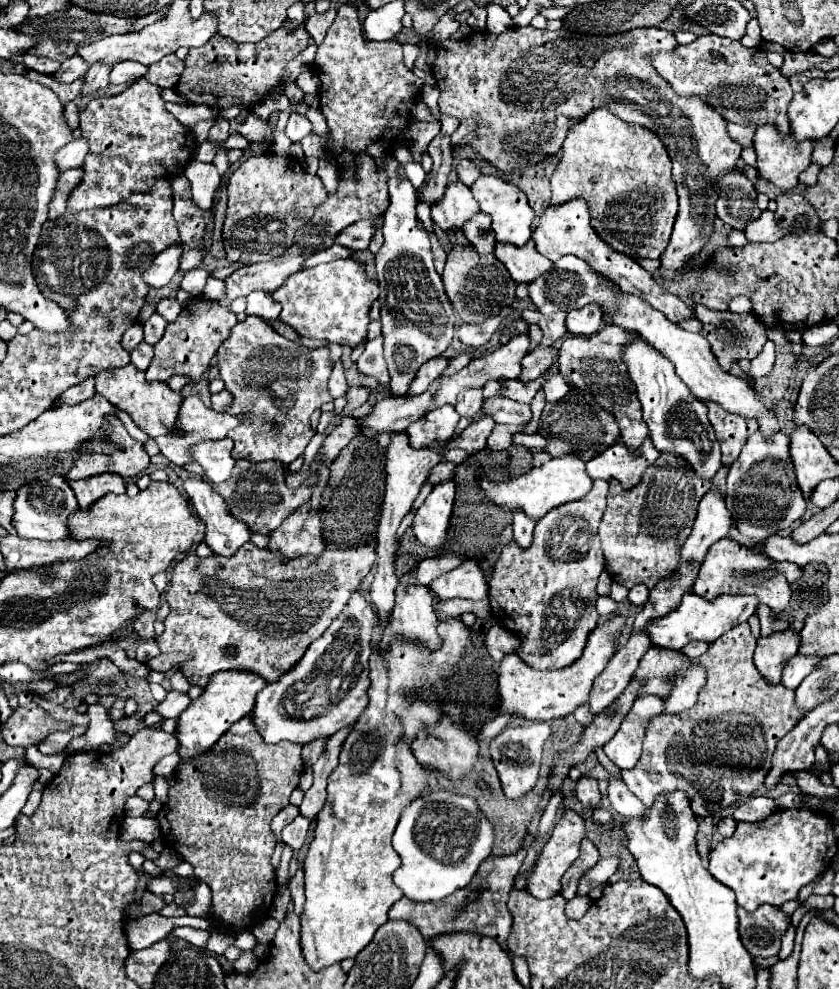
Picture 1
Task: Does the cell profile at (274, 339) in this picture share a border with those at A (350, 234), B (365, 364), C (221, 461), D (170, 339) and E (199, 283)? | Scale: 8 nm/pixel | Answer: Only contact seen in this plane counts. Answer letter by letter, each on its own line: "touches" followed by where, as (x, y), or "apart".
A: apart
B: apart
C: touches (232, 447)
D: touches (227, 337)
E: apart

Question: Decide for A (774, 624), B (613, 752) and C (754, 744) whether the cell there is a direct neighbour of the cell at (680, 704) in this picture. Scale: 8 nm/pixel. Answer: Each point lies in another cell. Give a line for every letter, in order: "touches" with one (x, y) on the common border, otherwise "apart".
A: apart
B: touches (663, 705)
C: touches (699, 692)

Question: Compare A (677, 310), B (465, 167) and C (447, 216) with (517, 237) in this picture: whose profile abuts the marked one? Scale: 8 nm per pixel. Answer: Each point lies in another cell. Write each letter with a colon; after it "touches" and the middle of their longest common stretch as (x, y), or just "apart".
A: touches (532, 231)
B: touches (475, 180)
C: touches (475, 199)

